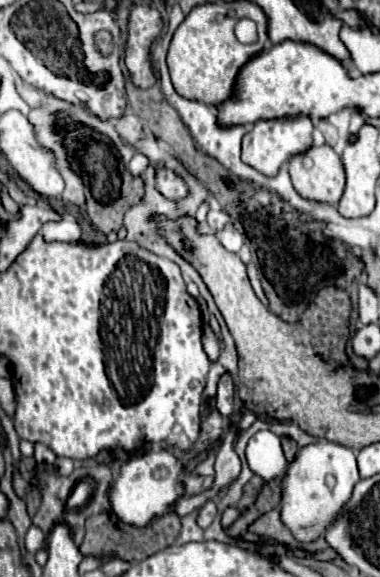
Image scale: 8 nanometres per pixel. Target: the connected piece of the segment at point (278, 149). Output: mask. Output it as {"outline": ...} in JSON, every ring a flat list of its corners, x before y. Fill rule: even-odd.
{"outline":[[306,116,300,118,284,118,284,120,260,120,254,124,250,132,242,138,242,162,252,166,254,170,274,176,280,166,288,162,296,154,304,154,312,146,312,122]]}

